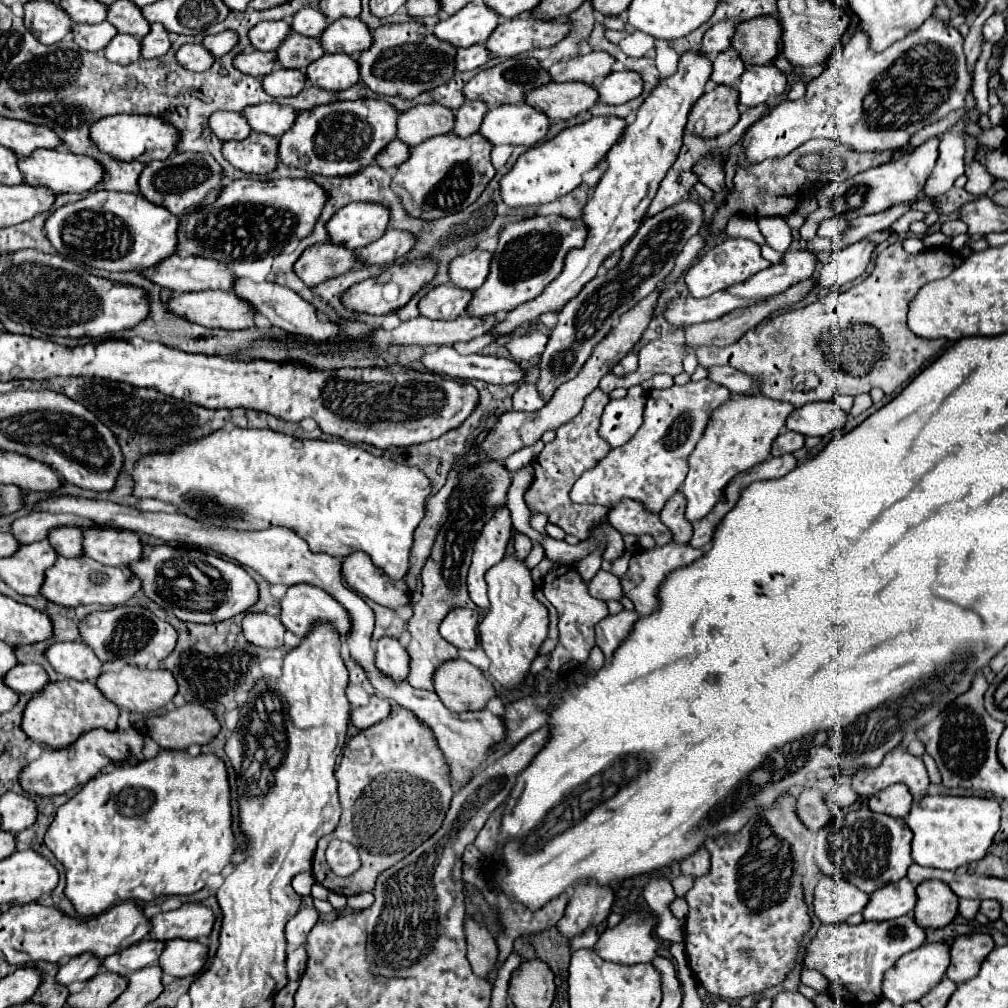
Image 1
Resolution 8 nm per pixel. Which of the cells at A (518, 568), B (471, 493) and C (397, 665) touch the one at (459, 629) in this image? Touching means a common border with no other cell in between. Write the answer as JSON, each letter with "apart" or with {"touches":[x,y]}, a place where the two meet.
{"A":{"touches":[478,635]},"B":{"touches":[444,618]},"C":"apart"}

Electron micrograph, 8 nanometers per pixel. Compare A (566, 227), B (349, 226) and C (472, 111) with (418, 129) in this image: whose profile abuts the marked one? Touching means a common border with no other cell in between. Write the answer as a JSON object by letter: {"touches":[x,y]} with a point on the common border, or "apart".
{"A":"apart","B":"apart","C":{"touches":[454,120]}}

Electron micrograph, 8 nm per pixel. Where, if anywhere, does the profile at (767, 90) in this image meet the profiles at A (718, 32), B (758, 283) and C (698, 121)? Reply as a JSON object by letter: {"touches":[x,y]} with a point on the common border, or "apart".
{"A":"apart","B":"apart","C":{"touches":[737,92]}}

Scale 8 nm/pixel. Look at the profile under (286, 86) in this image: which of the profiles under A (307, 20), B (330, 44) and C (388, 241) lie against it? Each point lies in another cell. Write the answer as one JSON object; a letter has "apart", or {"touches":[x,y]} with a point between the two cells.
{"A":"apart","B":"apart","C":"apart"}

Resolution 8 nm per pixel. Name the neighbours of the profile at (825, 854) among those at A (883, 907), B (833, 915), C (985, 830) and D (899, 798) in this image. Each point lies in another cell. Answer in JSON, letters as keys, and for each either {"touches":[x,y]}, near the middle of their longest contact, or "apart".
{"A":{"touches":[888,884]},"B":{"touches":[850,883]},"C":{"touches":[911,839]},"D":{"touches":[884,813]}}

